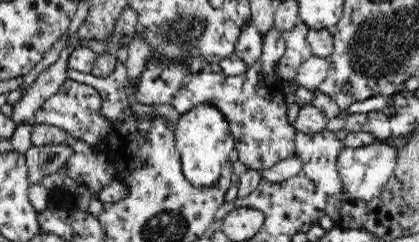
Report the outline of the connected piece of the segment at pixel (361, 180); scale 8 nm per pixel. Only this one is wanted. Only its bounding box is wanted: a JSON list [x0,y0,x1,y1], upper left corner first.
[336,141,396,200]

